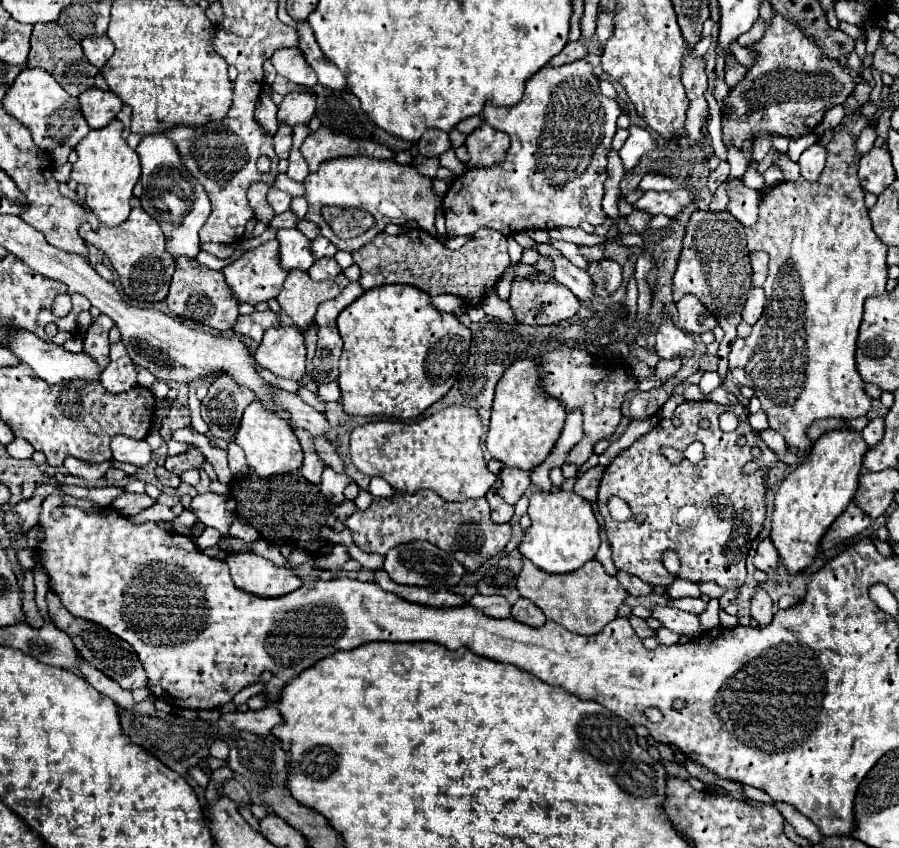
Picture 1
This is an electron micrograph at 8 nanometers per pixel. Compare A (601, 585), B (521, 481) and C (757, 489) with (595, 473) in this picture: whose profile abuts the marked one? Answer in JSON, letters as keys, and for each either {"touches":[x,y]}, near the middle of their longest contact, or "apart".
{"A":"apart","B":"apart","C":{"touches":[599,483]}}

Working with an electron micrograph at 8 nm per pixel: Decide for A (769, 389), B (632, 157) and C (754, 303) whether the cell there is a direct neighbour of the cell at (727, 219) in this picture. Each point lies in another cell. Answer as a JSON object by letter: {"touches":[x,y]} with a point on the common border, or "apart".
{"A":{"touches":[728,355]},"B":"apart","C":{"touches":[744,303]}}

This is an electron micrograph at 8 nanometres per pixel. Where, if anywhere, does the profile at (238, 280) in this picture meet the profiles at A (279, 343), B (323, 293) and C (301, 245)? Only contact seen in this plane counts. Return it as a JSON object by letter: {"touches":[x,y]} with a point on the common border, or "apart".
{"A":"apart","B":{"touches":[282,285]},"C":{"touches":[278,256]}}

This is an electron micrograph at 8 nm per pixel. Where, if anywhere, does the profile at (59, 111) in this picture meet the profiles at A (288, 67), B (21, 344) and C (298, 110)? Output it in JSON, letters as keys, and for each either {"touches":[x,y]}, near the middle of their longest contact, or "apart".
{"A":"apart","B":"apart","C":"apart"}

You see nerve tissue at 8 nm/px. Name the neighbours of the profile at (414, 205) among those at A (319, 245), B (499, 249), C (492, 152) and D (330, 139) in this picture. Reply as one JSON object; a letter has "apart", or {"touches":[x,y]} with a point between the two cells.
{"A":{"touches":[329,241]},"B":{"touches":[367,242]},"C":"apart","D":{"touches":[351,156]}}

